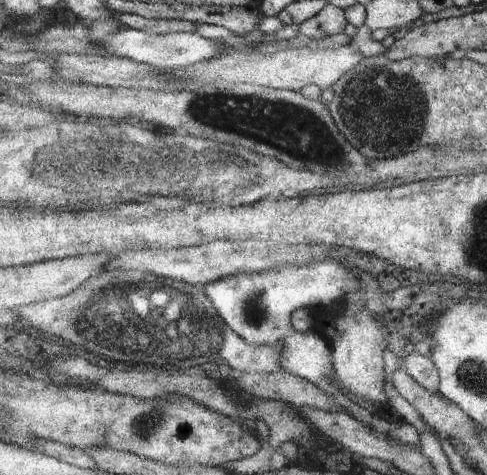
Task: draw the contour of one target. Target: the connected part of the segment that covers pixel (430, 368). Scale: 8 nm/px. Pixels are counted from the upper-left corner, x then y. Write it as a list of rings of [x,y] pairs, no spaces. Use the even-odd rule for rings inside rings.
[[[414,349],[413,352],[402,357],[400,367],[409,376],[415,378],[421,386],[431,390],[433,394],[439,394],[441,398],[446,398],[440,390],[440,375],[437,366],[429,356],[423,356]]]

